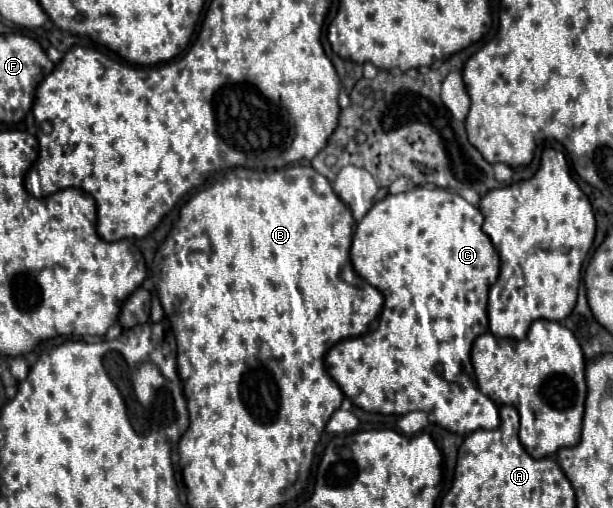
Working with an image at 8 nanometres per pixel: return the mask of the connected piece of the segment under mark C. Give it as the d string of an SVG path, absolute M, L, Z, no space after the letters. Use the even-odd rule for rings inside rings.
M416 186L408 192L400 192L400 194L388 194L384 200L376 202L368 212L366 216L358 222L356 226L356 232L354 232L354 240L352 240L352 246L350 251L350 258L354 270L368 282L372 284L374 288L378 288L384 296L384 308L382 308L382 314L380 314L380 320L378 320L378 328L364 334L364 336L358 336L358 338L346 338L346 340L340 340L338 344L334 344L328 352L326 352L326 358L324 358L324 364L326 364L326 370L328 374L338 382L338 386L342 388L342 392L360 408L368 410L368 412L380 412L380 414L396 414L396 416L402 416L402 414L408 414L408 412L414 412L414 410L422 410L426 412L428 420L450 430L450 432L456 432L456 434L470 434L474 430L496 430L496 426L500 426L500 416L498 416L498 406L488 398L484 396L478 386L476 386L476 378L474 378L474 368L472 368L472 362L470 362L470 348L472 348L472 342L488 332L488 316L486 316L486 302L488 302L488 290L492 286L492 282L496 282L496 274L500 272L500 258L492 246L492 240L482 232L482 222L484 222L484 216L480 214L480 210L472 204L468 204L462 196L458 194L450 194L448 190L444 188L426 188L426 186Z

